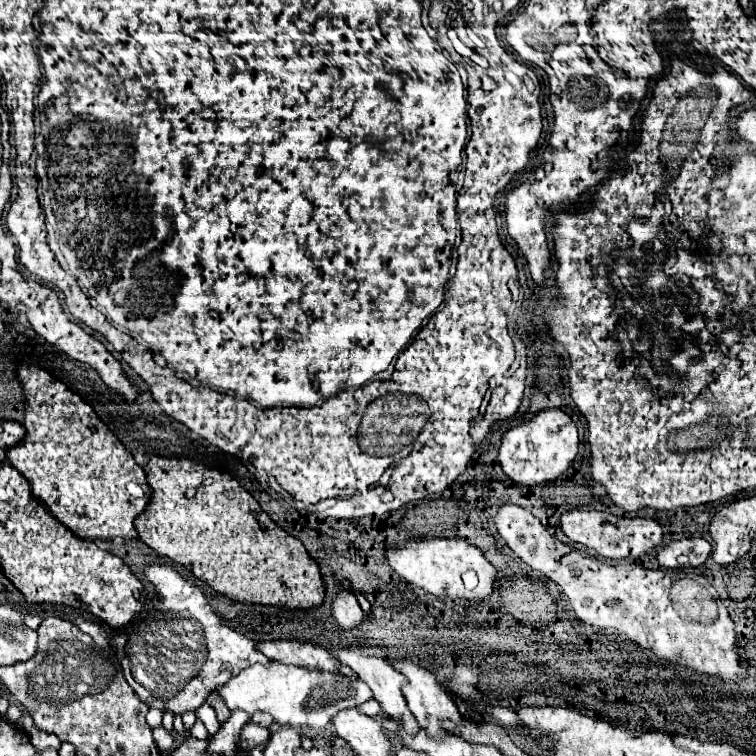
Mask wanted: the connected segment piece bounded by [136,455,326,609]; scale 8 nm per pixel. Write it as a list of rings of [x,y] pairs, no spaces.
[[[156,457],[144,465],[148,483],[152,487],[152,501],[148,509],[136,519],[140,539],[160,555],[190,569],[198,579],[208,583],[218,593],[238,603],[262,603],[286,609],[320,607],[326,597],[320,565],[308,555],[300,539],[288,535],[264,513],[258,501],[228,473],[218,473],[190,459]]]

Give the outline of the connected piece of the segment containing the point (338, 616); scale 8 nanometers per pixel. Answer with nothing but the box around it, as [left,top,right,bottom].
[332,591,366,631]

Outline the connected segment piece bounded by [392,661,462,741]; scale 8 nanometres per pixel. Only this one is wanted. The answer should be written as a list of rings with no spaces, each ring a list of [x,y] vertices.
[[[392,661],[392,665],[408,677],[408,683],[404,685],[404,697],[406,697],[408,707],[410,707],[410,711],[414,713],[416,721],[420,723],[420,727],[424,727],[426,733],[428,733],[428,737],[432,737],[434,741],[444,741],[446,735],[450,733],[450,731],[444,729],[444,723],[446,723],[446,721],[450,721],[450,723],[460,723],[460,721],[462,721],[460,711],[458,711],[454,699],[452,699],[452,697],[438,685],[438,681],[436,681],[426,669],[422,669],[420,665],[414,665],[414,663],[410,663],[410,661]]]

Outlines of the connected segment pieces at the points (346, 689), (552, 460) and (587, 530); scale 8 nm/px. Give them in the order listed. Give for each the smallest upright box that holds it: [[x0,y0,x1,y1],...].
[[216,661,372,729],[498,409,578,485],[560,511,664,561]]

